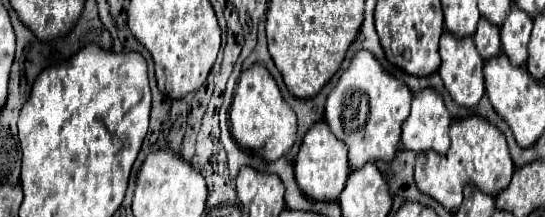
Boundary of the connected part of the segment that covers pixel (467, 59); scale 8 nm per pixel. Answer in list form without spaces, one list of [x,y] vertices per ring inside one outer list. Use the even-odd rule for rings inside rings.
[[[448,31],[440,39],[442,65],[438,69],[444,87],[462,107],[474,107],[484,95],[484,61],[478,55],[472,37],[458,39]]]

